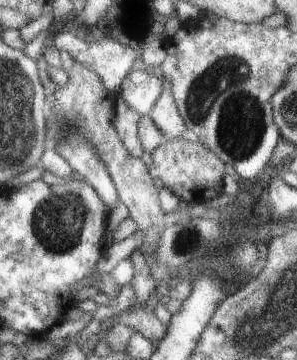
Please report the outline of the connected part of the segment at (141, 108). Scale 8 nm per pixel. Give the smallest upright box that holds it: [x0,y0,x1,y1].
[120,69,163,117]

